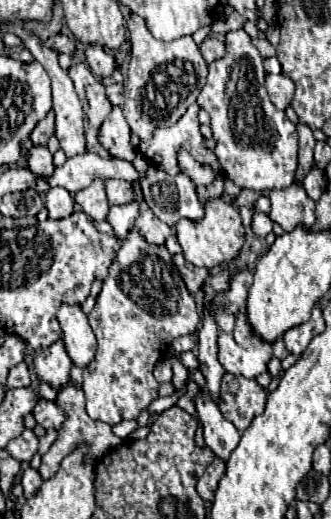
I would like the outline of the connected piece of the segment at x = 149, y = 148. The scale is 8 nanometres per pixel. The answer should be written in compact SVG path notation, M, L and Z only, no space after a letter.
M192 103L188 111L172 125L172 127L158 127L154 131L152 139L140 141L138 151L150 159L150 163L158 169L164 169L170 175L178 175L180 167L176 161L176 149L186 147L188 153L200 161L200 163L210 163L216 171L220 169L214 153L210 153L204 147L204 137L200 135L200 123L198 123L198 105Z

